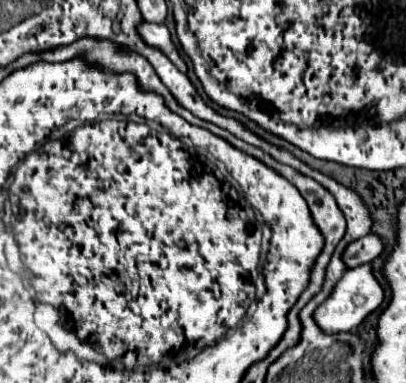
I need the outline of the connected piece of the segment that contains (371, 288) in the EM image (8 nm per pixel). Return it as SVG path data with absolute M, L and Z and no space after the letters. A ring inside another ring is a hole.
M359 265L355 269L349 269L343 273L343 277L339 279L339 283L335 285L335 289L331 291L331 295L315 309L313 319L317 323L317 327L327 333L327 335L335 335L335 333L345 333L355 329L371 311L375 311L379 305L383 303L383 289L377 283L377 279L373 277L371 265Z

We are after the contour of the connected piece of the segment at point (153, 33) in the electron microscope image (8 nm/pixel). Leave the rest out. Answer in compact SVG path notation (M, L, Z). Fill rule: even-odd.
M139 23L137 25L137 33L141 35L141 39L149 45L149 47L155 47L159 49L161 53L165 53L169 57L169 61L181 71L181 73L187 73L187 65L185 61L181 59L179 51L175 49L173 41L171 41L171 35L169 35L169 29L165 25L157 25L157 23Z

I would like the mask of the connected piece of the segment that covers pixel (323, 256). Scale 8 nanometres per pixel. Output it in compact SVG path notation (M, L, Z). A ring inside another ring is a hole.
M263 159L261 161L263 165L267 165L267 167L271 167L273 171L277 171L281 177L285 177L289 183L293 183L295 187L297 187L297 191L301 193L301 197L307 201L307 205L309 205L309 211L311 211L311 219L313 219L313 223L315 223L315 227L321 231L321 235L325 237L325 245L323 245L323 249L321 249L321 253L319 253L319 257L315 259L315 263L313 263L313 267L311 267L311 277L309 277L309 285L305 287L305 291L299 295L299 299L297 299L297 303L295 303L295 307L297 307L297 311L317 293L317 287L321 287L321 279L325 277L325 263L329 263L329 255L333 253L333 249L335 249L335 245L341 241L341 237L345 235L345 217L341 215L341 209L337 207L337 203L335 203L335 199L329 195L329 191L325 191L325 187L321 187L317 181L313 181L313 179L309 179L309 177L305 177L305 175L301 175L301 173L297 173L297 171L293 171L291 167L285 167L285 165L281 165L281 163L275 163L273 159Z

